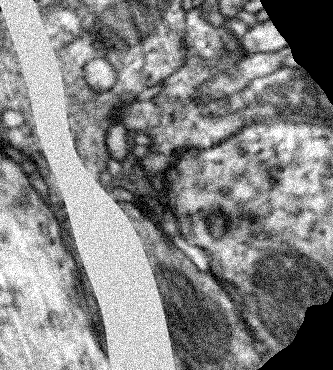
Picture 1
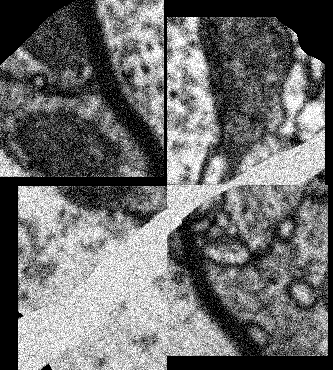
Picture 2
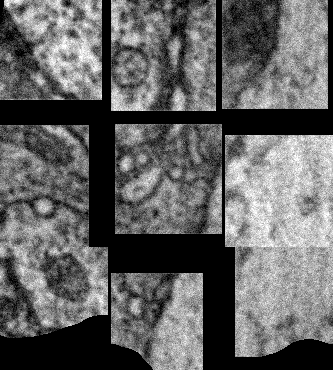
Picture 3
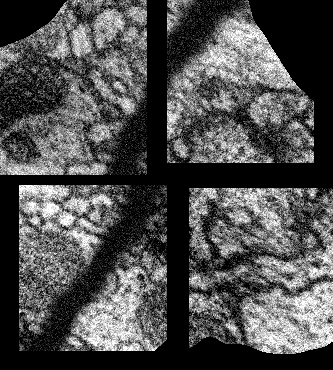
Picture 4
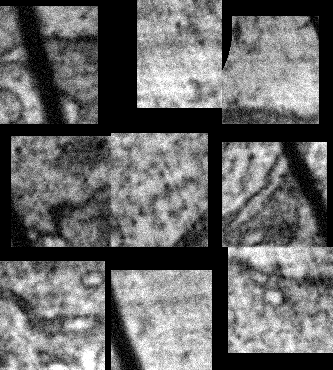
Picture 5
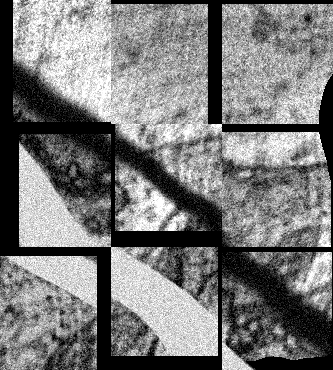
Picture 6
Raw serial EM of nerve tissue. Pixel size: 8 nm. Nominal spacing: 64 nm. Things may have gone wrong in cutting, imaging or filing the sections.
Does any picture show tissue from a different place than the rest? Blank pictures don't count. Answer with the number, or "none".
4

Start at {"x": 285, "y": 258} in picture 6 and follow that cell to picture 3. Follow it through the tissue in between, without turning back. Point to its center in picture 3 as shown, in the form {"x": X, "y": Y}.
{"x": 79, "y": 266}

